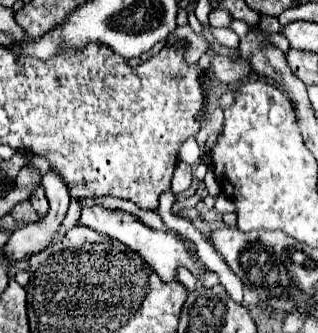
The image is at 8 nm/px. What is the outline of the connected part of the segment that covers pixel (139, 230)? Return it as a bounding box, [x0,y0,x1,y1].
[80,206,208,284]

